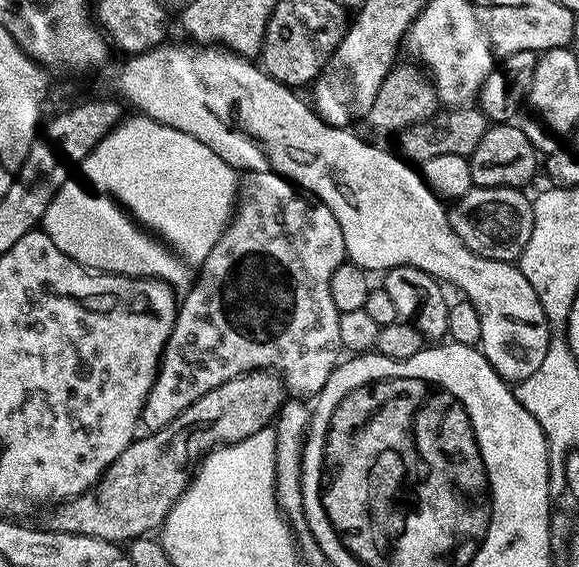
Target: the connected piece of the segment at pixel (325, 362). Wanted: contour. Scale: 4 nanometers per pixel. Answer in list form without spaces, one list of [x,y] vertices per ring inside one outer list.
[[[246,173],[240,181],[238,199],[234,215],[230,219],[230,226],[226,228],[216,247],[212,247],[211,254],[204,261],[204,267],[198,272],[198,278],[181,298],[176,323],[172,327],[172,335],[168,339],[165,351],[162,352],[162,362],[158,365],[158,375],[154,379],[152,391],[148,391],[148,399],[142,408],[141,428],[146,431],[162,429],[168,423],[175,421],[188,407],[192,407],[192,403],[196,403],[200,395],[208,395],[212,387],[220,387],[220,383],[228,383],[228,379],[236,379],[240,375],[251,373],[253,369],[276,371],[278,376],[286,382],[287,390],[299,398],[306,399],[318,394],[324,387],[324,383],[328,383],[328,377],[340,361],[338,353],[343,352],[340,343],[339,311],[336,303],[332,303],[330,280],[332,271],[336,271],[336,267],[340,267],[346,260],[344,235],[340,231],[340,223],[336,223],[336,215],[332,215],[332,211],[328,211],[328,207],[324,207],[322,201],[299,189],[286,177],[275,173]]]

